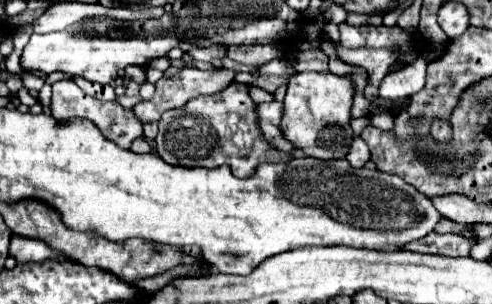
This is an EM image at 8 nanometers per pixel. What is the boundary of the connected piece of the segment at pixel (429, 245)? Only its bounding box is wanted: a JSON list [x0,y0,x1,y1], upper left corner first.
[403,232,475,256]

